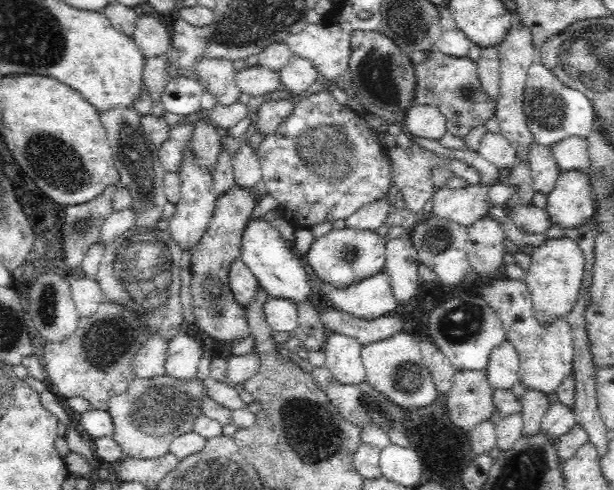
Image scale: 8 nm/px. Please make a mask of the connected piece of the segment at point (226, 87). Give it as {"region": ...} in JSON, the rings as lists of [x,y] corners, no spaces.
{"region":[[[205,55],[192,58],[191,73],[201,82],[204,92],[213,96],[217,106],[237,102],[241,92],[235,82],[236,70],[232,61]]]}

